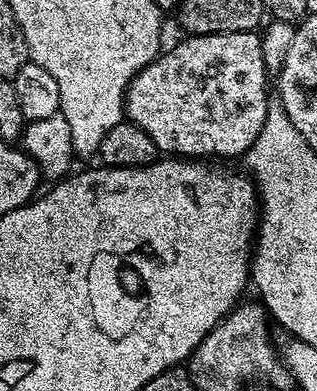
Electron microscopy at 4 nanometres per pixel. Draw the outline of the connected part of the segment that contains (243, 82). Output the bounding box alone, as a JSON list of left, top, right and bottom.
[123,30,269,159]

